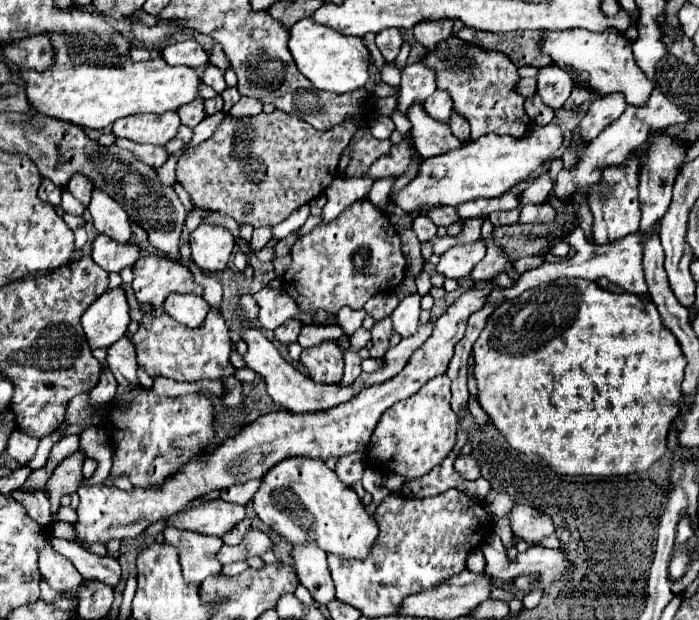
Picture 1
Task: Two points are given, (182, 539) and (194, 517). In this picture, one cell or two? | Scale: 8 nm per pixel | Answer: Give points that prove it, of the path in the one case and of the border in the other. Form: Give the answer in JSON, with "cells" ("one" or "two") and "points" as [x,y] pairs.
{"cells":"two","points":[[167,526],[182,527],[183,529],[193,530],[194,532],[199,532],[200,534],[221,537]]}

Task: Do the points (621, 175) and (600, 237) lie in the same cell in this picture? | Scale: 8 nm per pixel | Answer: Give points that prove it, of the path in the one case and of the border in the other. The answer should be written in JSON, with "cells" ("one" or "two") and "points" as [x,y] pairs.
{"cells":"one","points":[[611,182],[598,209]]}

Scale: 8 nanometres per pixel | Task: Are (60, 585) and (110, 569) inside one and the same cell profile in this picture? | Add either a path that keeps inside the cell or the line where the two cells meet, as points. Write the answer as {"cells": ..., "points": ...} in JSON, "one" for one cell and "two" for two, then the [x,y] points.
{"cells":"two","points":[[48,544],[58,554],[63,554],[72,561],[84,582]]}

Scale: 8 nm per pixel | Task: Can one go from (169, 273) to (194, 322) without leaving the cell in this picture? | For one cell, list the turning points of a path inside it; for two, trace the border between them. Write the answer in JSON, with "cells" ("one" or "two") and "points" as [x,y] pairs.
{"cells":"two","points":[[164,314],[164,306],[166,300],[171,295],[202,295]]}

